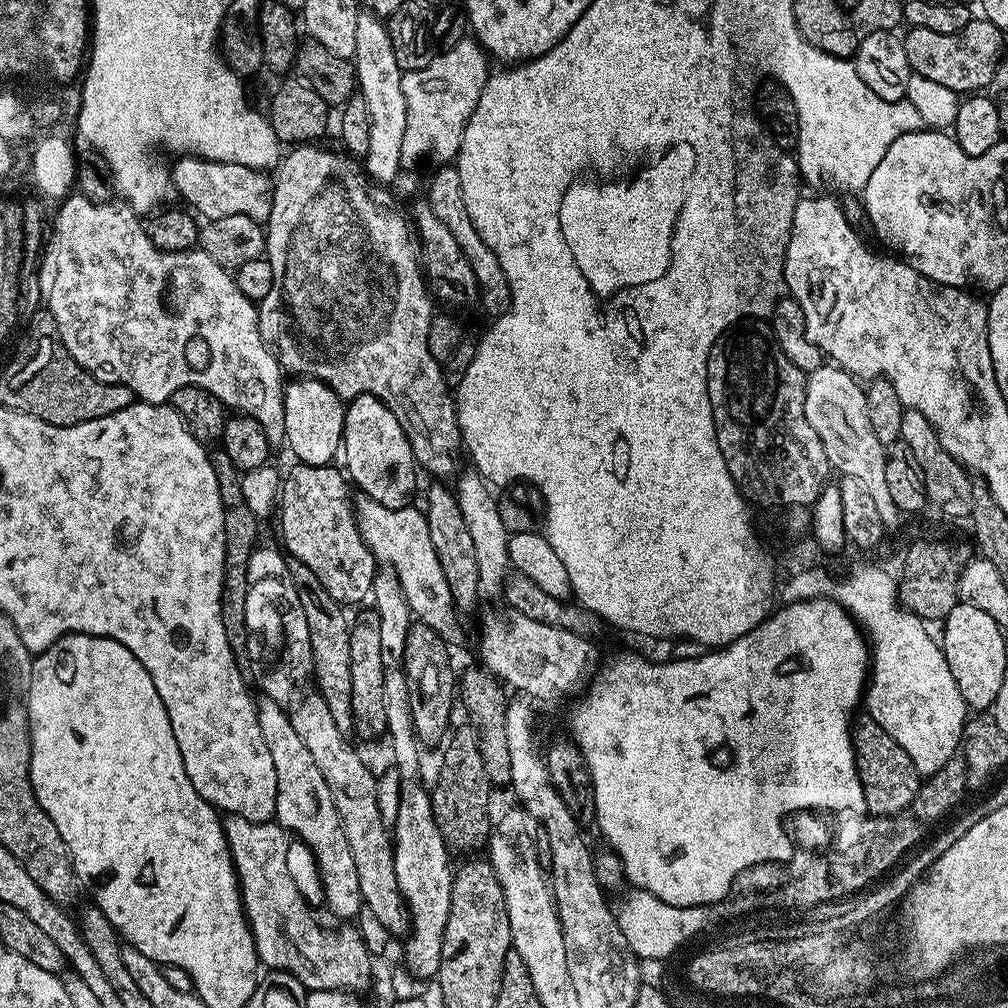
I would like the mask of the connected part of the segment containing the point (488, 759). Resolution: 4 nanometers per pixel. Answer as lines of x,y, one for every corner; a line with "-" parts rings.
477,666
461,671
458,676
458,700
464,703
468,711
467,723
475,728
478,734
478,742
482,750
482,758
486,762
486,778
494,786
511,785
510,778
510,746
506,742
506,718
508,717
508,706
510,703
509,693
505,685
497,677
493,676
487,668

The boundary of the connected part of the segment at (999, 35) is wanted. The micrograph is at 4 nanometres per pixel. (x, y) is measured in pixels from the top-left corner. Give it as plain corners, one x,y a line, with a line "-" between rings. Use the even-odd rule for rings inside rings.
973,18
958,34
937,34
934,30
908,28
902,39
913,73
930,78
959,94
976,94
991,85
996,67
1002,63
1005,33
986,19

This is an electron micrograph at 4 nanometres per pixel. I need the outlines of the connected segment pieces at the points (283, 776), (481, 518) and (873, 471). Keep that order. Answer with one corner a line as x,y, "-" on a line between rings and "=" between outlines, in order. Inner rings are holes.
264,698
258,704
258,726
262,726
262,738
266,738
266,750
270,750
270,758
274,761
274,774
278,778
278,794
276,795
275,819
283,828
288,829
293,837
308,843
316,864
320,867
320,880
324,883
324,900
328,908
340,922
352,922
361,915
362,901
358,886
358,870
354,867
354,854
350,854
350,842
346,842
344,827
340,821
338,810
334,806
334,798
330,798
330,786
326,786
326,778
322,778
322,770
314,762
310,750
306,750
302,738
294,731
291,715
281,705
=
475,470
461,471
454,480
454,491
458,510
462,510
462,519
470,530
470,539
474,541
474,559
478,562
478,582
480,591
485,597
499,597
504,590
504,580
510,571
508,558
508,537
506,526
498,515
497,497
488,493
489,485
485,477
-
485,484
485,485
484,485
=
831,362
821,364
818,370
806,376
806,418
810,426
814,426
814,434
818,434
826,450
829,465
835,471
837,468
837,473
862,481
862,486
866,486
882,517
885,529
892,530
899,526
902,514
898,506
894,506
894,498
886,483
886,448
870,426
865,389
860,384
857,377
851,376
843,368

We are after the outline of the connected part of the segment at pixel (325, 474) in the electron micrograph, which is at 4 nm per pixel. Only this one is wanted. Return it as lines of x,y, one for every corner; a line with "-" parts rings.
293,463
293,468
286,472
280,485
280,498
278,501
278,516
280,512
280,536
284,539
283,547
286,549
287,555
298,562
306,562
306,566
310,566
311,572
318,578
318,582
322,582
322,586
326,586
326,594
330,594
330,598
334,598
342,606
348,604
356,604
359,600
367,601
372,594
372,583
378,571
378,561
374,558
374,554
366,546
366,542
362,538
362,534
356,525
356,509
354,507
353,493
348,493
350,489
349,481
346,479
345,473
335,466
329,465
304,465
302,463

